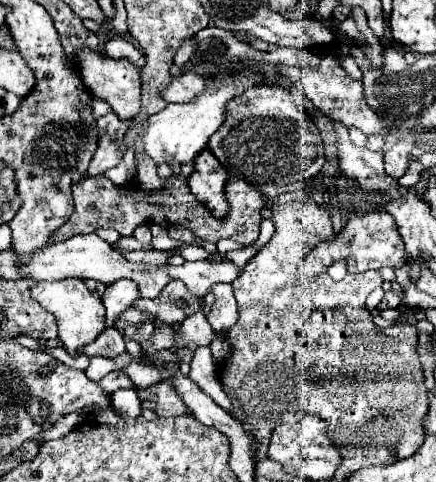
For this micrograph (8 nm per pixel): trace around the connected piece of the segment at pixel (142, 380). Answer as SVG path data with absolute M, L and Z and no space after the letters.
M131 362L131 364L127 364L127 366L123 368L123 374L127 374L129 380L133 382L133 386L135 386L137 390L141 390L141 388L149 388L149 386L165 380L165 378L167 378L173 370L177 370L177 368L179 368L177 364L171 364L167 370L159 372L159 370L157 370L155 366L151 366L151 364Z

